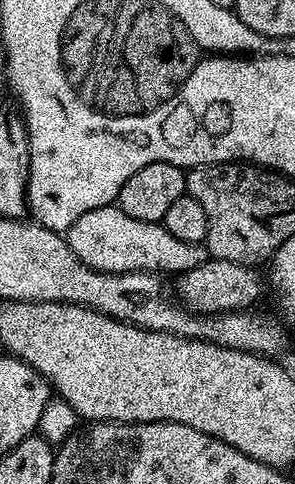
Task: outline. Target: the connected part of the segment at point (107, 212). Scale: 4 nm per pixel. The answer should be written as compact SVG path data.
M116 205L92 209L84 213L65 232L64 238L69 243L72 253L84 265L102 272L103 275L119 275L133 271L152 271L155 273L181 273L199 267L208 257L208 252L200 243L180 241L180 237L172 237L168 229L161 223L136 221L136 217L128 217Z

